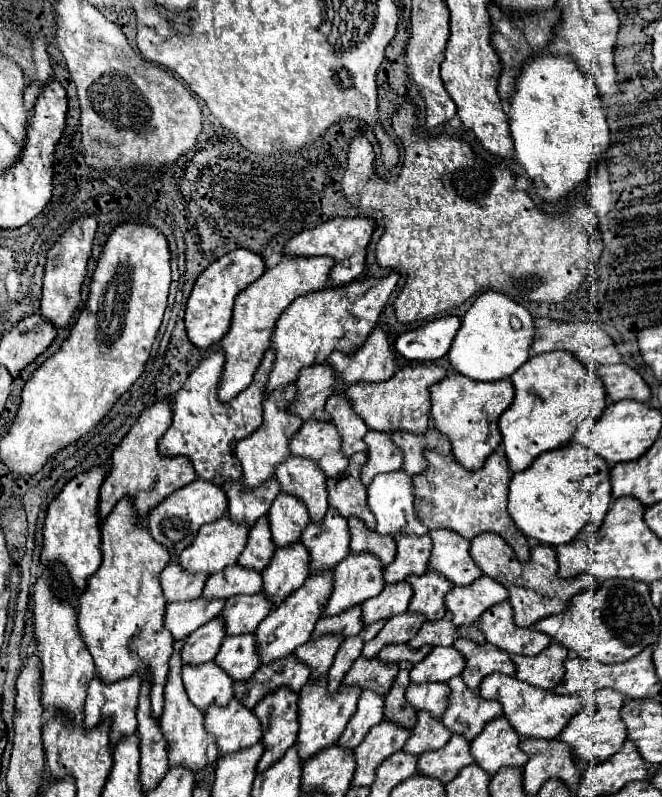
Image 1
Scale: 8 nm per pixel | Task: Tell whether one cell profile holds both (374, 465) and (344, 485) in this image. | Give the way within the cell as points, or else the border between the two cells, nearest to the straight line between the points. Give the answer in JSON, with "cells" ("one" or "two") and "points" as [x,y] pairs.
{"cells":"two","points":[[366,453],[367,461],[364,463],[364,466],[361,468],[360,471],[360,481],[363,483],[363,486],[366,487]]}

